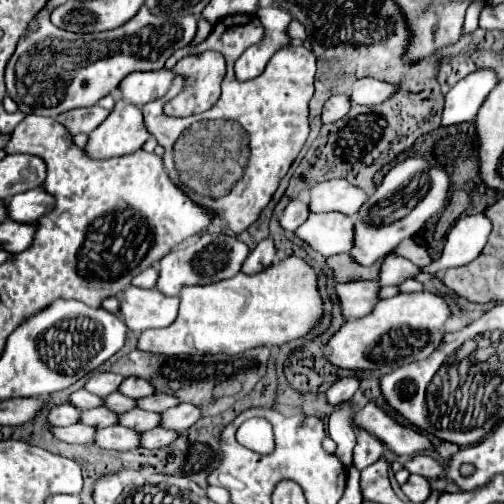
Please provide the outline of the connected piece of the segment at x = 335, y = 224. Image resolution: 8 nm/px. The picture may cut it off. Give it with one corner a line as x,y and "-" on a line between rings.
313,213
295,233
325,257
355,247
353,219
343,213

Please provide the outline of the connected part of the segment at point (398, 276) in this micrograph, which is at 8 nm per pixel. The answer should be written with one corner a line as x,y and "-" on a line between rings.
389,255
383,261
381,267
381,277
377,279
381,283
381,287
385,285
401,285
405,279
417,277
423,269
419,265
415,265
413,261
407,261
405,257
399,255

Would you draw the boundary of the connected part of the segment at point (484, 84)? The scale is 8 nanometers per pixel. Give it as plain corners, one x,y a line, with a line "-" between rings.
475,69
463,77
447,95
443,109
443,125
473,121
479,107
485,103
489,91
495,89
499,77
493,69

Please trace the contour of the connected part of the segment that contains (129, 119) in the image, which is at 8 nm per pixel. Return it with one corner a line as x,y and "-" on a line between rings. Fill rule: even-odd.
117,99
111,115
89,133
83,151
91,159
109,159
139,151
147,139
149,133
143,125
141,111
135,109
135,105

